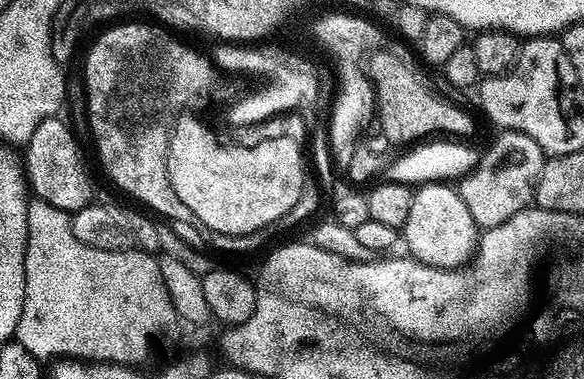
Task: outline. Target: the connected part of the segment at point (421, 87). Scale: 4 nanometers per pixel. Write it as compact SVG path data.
M378 51L369 58L368 74L374 85L376 104L376 121L382 124L382 133L394 145L409 146L411 143L421 142L431 135L453 135L458 139L466 139L474 129L474 121L458 105L445 101L430 85L422 82L422 77L402 57L394 53Z

